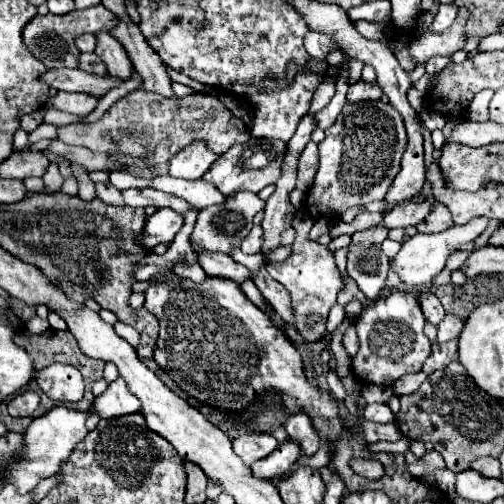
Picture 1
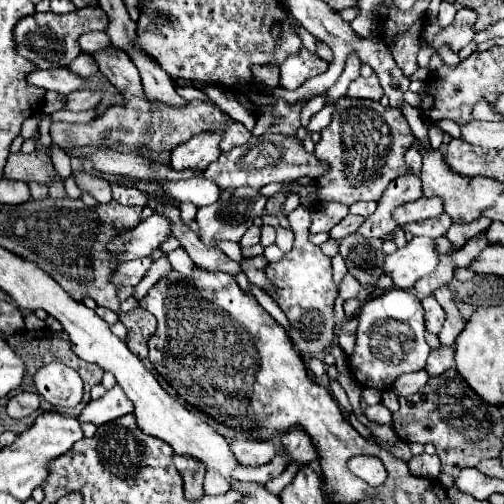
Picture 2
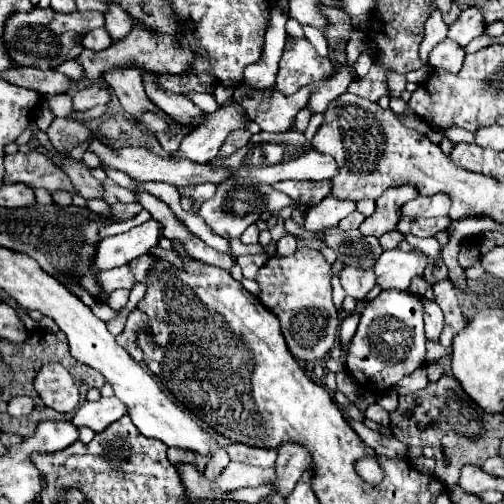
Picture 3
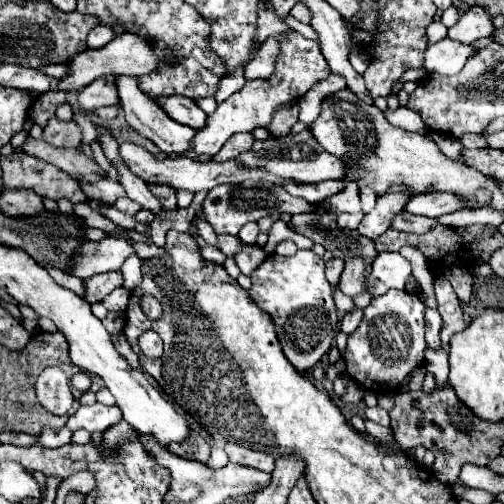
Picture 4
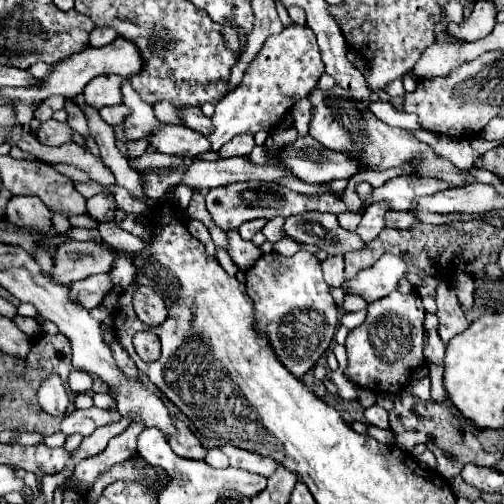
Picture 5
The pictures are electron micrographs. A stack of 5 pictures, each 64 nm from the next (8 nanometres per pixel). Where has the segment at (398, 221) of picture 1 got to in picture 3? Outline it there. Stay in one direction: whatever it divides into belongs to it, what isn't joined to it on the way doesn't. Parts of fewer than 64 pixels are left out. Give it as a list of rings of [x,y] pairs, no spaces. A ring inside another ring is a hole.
[[[434,194],[434,196],[418,196],[414,200],[410,200],[408,204],[404,204],[402,208],[402,214],[404,216],[412,216],[412,218],[418,218],[418,216],[424,216],[424,218],[430,218],[430,216],[448,216],[450,212],[450,198],[446,194]]]

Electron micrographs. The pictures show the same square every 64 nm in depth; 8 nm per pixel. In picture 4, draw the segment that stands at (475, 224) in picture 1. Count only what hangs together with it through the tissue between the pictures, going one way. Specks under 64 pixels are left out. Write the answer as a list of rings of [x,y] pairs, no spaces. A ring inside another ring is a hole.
[[[382,252],[374,258],[364,286],[372,296],[386,294],[390,288],[402,290],[410,276],[410,264],[400,252]]]

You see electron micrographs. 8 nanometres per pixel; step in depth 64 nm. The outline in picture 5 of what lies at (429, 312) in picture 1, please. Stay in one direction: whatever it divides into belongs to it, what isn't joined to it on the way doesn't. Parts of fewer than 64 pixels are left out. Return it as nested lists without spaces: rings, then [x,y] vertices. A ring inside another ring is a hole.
[[[426,314],[426,324],[424,324],[424,358],[430,364],[440,364],[444,360],[444,342],[438,336],[438,324],[434,314]]]

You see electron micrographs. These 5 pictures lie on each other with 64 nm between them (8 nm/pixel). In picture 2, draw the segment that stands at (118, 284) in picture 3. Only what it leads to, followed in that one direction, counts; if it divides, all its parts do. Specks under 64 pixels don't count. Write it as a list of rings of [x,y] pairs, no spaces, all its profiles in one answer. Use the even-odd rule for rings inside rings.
[[[140,258],[140,260],[130,260],[124,264],[118,264],[118,268],[112,274],[112,284],[114,286],[136,286],[146,270],[152,266],[152,258]]]

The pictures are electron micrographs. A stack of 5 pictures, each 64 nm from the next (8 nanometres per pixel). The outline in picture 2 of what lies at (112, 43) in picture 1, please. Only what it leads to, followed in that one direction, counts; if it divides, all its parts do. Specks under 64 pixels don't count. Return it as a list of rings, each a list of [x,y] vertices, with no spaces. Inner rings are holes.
[[[108,48],[104,52],[94,54],[94,60],[98,62],[98,68],[104,74],[104,78],[124,96],[124,100],[130,100],[134,96],[144,98],[140,74],[126,52]]]

